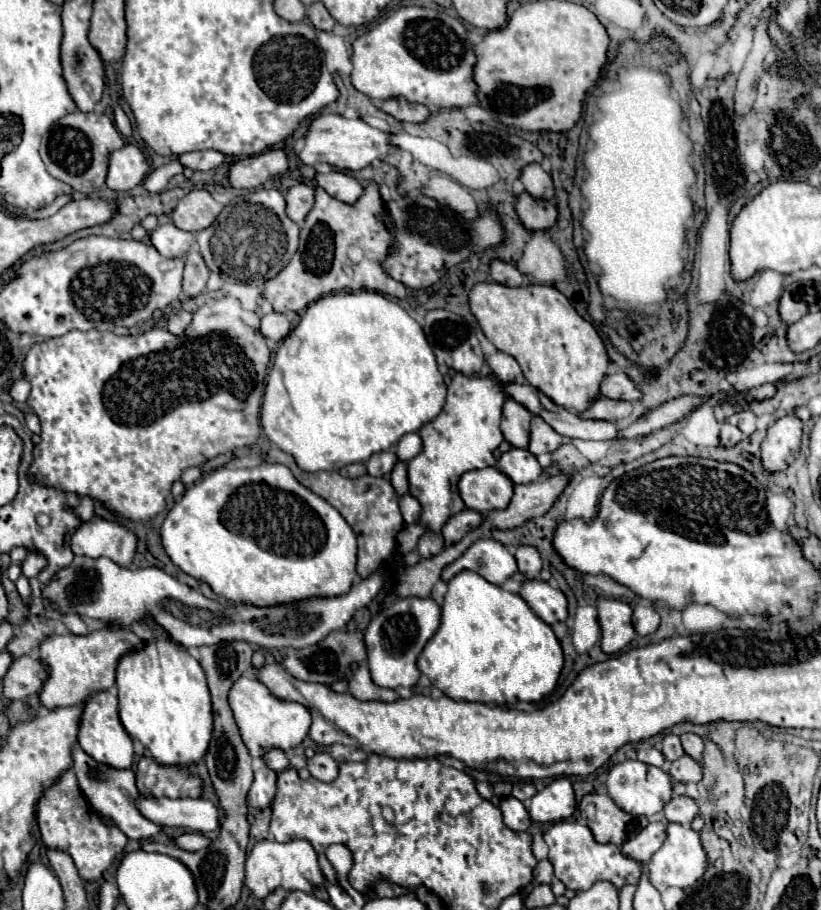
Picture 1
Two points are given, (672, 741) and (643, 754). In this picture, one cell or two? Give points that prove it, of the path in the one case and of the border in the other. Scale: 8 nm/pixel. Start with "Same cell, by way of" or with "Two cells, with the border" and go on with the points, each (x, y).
Two cells, with the border (659, 747), (661, 752), (664, 754), (664, 757), (667, 759), (667, 763)

